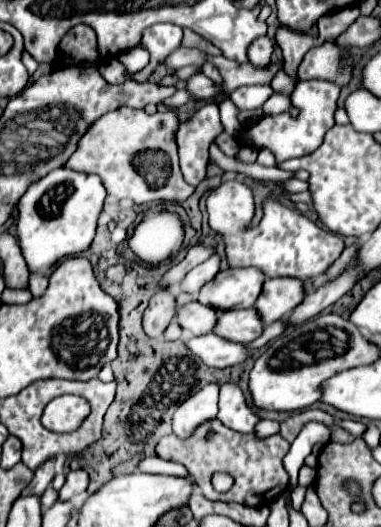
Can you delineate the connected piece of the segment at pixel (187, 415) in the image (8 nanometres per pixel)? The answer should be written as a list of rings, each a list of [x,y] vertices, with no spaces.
[[[209,382],[197,394],[183,400],[173,414],[173,432],[179,438],[187,438],[199,424],[217,416],[217,398],[219,398],[219,384]]]

